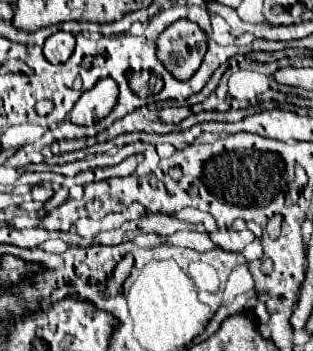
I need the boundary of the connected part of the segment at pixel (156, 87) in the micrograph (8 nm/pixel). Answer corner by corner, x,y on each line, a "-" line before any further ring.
141,70
141,72
135,72
135,74
131,76
129,86
131,86
131,90
133,90
139,98
147,98
147,96
151,96
151,94
161,92
161,88
163,88
163,78
161,78
157,72

